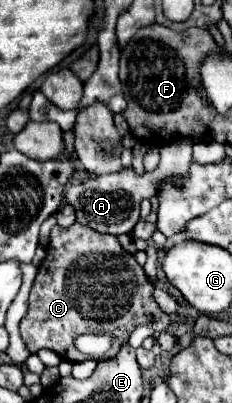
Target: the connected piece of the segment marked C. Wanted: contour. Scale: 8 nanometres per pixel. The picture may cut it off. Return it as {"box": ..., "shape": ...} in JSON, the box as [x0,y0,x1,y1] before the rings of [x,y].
{"box":[20,222,162,362],"shape":[[[78,222],[70,228],[54,226],[50,234],[48,254],[38,266],[38,276],[30,290],[30,308],[20,322],[22,340],[26,342],[26,348],[32,354],[36,354],[40,348],[48,348],[68,362],[82,362],[82,352],[76,350],[72,340],[88,332],[102,332],[110,334],[114,340],[122,340],[126,336],[126,330],[148,322],[148,312],[162,312],[152,296],[152,290],[154,284],[148,280],[134,256],[120,246],[116,236],[102,236]]]}

